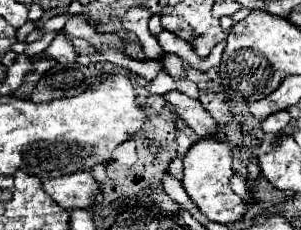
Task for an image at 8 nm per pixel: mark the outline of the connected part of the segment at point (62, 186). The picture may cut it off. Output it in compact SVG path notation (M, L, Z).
M77 171L73 175L47 179L43 183L43 189L59 207L73 211L91 207L91 203L95 201L95 193L99 191L99 183L95 181L93 173Z

